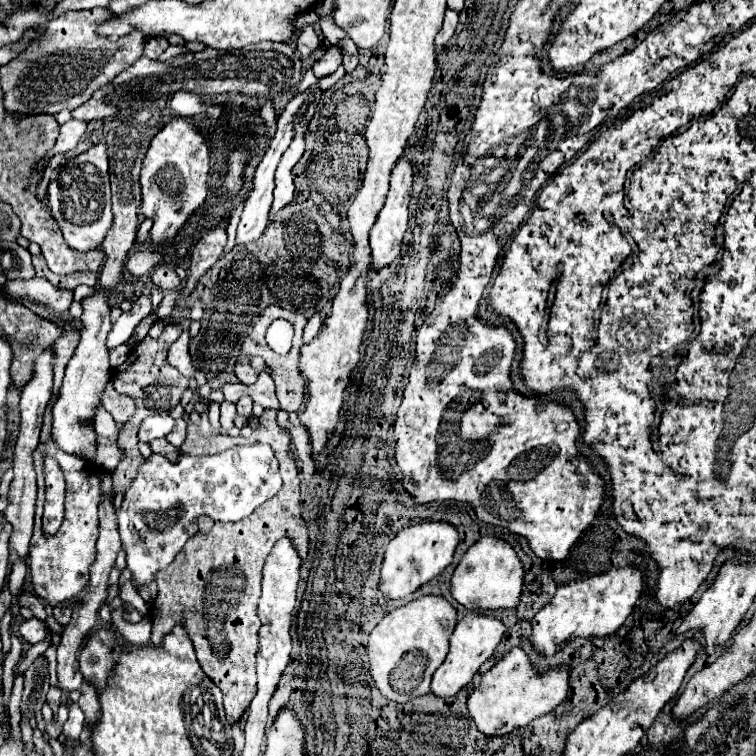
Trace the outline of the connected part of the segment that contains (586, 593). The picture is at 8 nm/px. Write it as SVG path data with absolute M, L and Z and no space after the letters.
M636 566L612 568L602 576L590 576L578 582L570 582L568 586L560 586L554 598L532 620L530 640L534 650L540 656L550 658L552 646L566 646L574 638L610 636L624 624L636 600L640 598L642 590L644 590L644 576Z

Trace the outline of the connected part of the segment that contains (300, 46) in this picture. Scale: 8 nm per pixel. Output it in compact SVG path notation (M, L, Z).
M306 24L300 34L296 36L296 50L302 54L302 58L308 58L318 48L318 34L314 32L312 24Z

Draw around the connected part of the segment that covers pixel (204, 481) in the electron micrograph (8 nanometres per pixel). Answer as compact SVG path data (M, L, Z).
M242 444L228 448L212 456L188 456L180 454L178 462L170 462L162 454L150 454L138 468L136 478L130 488L124 492L124 500L118 512L122 548L126 552L128 568L132 572L134 584L148 584L154 580L154 574L166 568L174 556L182 550L188 538L198 534L198 524L194 522L200 516L208 516L214 522L238 522L252 514L260 504L270 500L282 486L278 472L278 460L268 444Z

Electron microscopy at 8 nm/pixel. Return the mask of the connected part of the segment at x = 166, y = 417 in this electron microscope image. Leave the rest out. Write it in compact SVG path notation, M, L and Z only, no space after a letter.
M164 412L158 416L148 416L142 420L138 428L138 440L152 442L156 438L164 438L172 428L174 428L174 418L170 414Z

